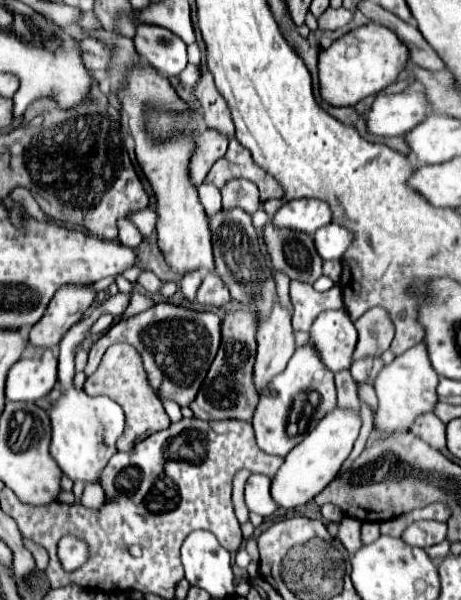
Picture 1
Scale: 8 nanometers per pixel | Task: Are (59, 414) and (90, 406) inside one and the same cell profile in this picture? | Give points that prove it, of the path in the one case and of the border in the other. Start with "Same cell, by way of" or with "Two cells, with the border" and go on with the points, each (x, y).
Same cell, by way of (74, 413)

